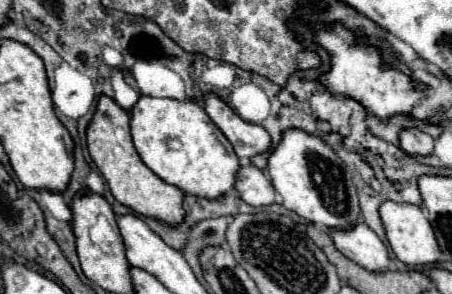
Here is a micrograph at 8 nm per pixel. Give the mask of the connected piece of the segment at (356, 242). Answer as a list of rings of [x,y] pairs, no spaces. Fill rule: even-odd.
[[[356,224],[356,228],[350,228],[348,232],[330,230],[330,236],[344,256],[348,256],[352,262],[366,268],[368,272],[382,274],[390,270],[386,244],[366,224]]]

